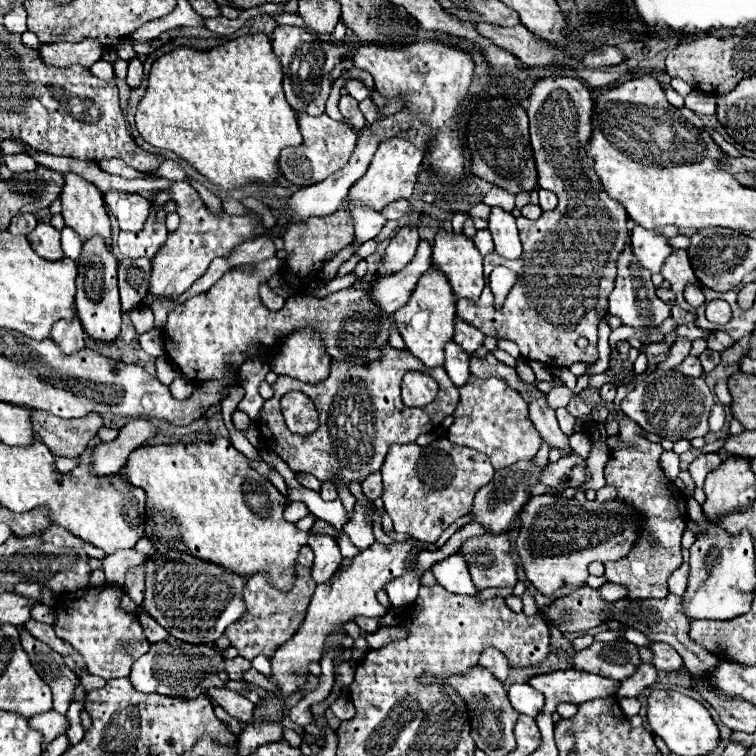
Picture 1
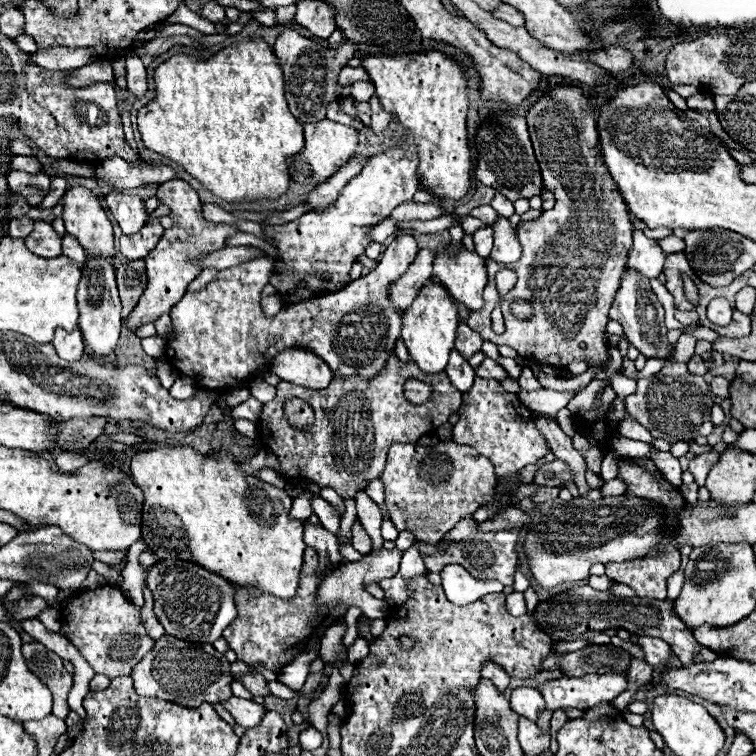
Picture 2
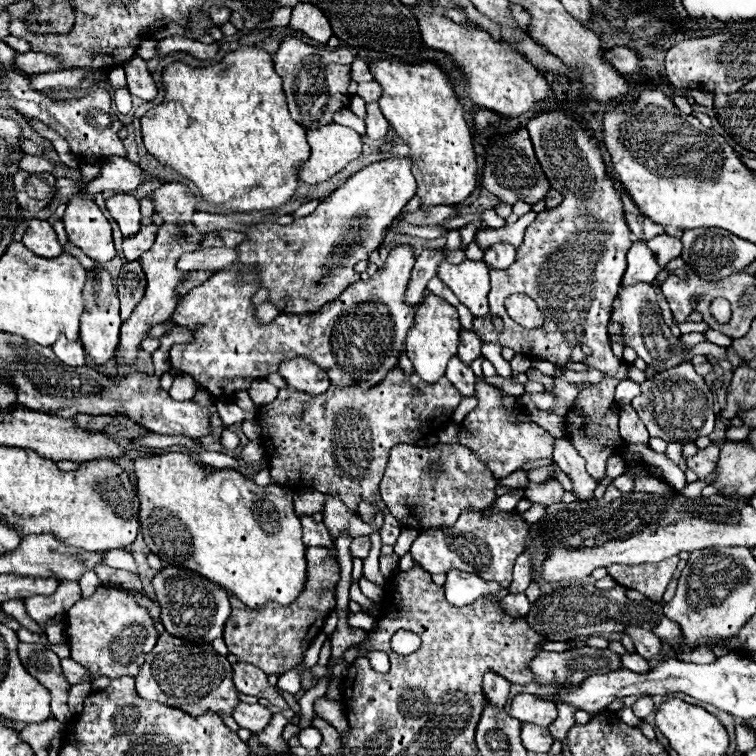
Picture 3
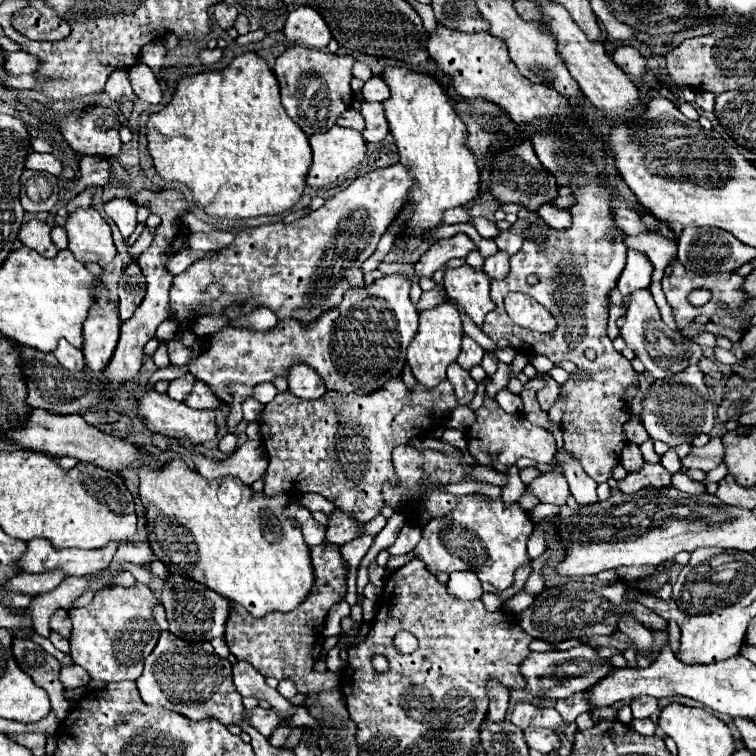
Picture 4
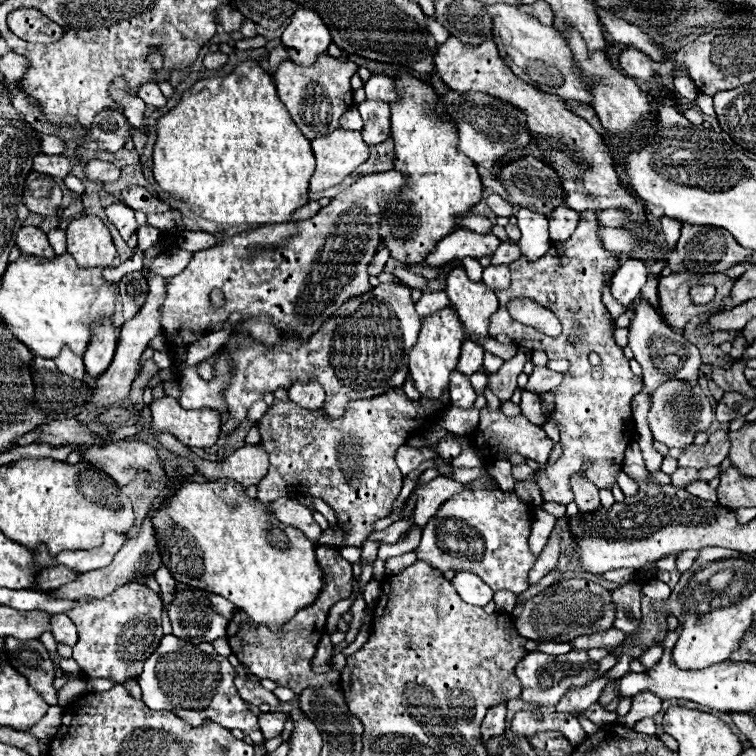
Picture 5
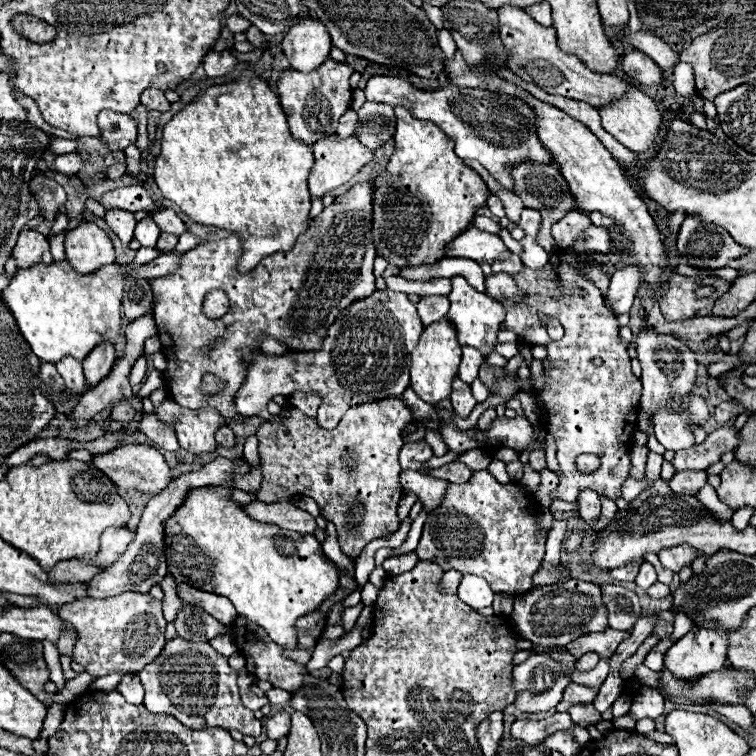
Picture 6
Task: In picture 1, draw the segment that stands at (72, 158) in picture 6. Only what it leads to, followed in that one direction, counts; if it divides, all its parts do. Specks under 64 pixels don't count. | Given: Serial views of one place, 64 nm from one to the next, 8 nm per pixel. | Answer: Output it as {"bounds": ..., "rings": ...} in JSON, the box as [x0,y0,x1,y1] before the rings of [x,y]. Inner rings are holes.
{"bounds":[4,154,38,172],"rings":[[[12,154],[12,156],[6,156],[4,158],[4,164],[12,172],[30,172],[30,170],[34,170],[38,166],[28,154]]]}

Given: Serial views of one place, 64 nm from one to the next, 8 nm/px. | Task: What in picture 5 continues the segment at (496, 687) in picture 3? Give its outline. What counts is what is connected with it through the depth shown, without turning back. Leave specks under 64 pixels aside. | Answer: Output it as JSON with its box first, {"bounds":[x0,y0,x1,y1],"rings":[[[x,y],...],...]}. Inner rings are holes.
{"bounds":[482,704,506,744],"rings":[[[506,704],[494,706],[488,710],[482,722],[482,742],[486,744],[490,738],[500,736],[504,732],[504,718],[506,718]]]}

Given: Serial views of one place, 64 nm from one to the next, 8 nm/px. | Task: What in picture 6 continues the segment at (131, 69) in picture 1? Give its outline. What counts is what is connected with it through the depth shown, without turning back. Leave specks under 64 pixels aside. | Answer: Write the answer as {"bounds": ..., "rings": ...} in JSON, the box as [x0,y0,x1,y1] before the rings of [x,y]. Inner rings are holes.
{"bounds":[140,88,170,112],"rings":[[[154,88],[142,92],[140,104],[142,104],[146,110],[158,110],[158,112],[168,112],[168,110],[170,110],[170,102],[166,100],[166,96],[164,96],[160,90],[154,90]]]}

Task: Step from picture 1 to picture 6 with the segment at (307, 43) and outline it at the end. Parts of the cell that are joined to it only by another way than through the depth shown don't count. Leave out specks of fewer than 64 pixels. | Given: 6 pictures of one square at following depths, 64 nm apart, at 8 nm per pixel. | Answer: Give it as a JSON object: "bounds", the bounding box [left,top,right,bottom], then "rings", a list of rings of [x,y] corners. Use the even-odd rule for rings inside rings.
{"bounds":[278,60,354,146],"rings":[[[326,60],[320,68],[314,72],[296,72],[286,70],[278,82],[280,90],[280,104],[286,112],[290,132],[296,140],[300,140],[306,146],[316,144],[316,140],[328,138],[338,128],[338,118],[350,108],[352,102],[352,86],[348,84],[348,78],[354,70],[348,64],[340,64],[334,60]]]}

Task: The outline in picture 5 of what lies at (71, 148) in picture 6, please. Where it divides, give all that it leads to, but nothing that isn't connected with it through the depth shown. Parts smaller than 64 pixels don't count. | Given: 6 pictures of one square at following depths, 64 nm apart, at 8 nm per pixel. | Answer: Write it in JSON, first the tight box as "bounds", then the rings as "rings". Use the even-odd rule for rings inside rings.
{"bounds":[42,136,66,154],"rings":[[[44,136],[42,152],[44,154],[64,154],[66,152],[66,142],[60,140],[58,136]]]}

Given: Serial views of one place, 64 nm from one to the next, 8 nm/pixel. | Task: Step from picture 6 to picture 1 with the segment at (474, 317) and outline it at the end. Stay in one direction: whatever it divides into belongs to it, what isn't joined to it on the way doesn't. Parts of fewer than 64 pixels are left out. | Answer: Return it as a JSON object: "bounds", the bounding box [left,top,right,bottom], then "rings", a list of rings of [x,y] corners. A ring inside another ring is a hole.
{"bounds":[432,230,486,304],"rings":[[[440,230],[436,234],[432,260],[450,282],[456,298],[466,298],[474,304],[478,302],[486,280],[482,272],[482,256],[472,240],[464,234],[448,234]]]}

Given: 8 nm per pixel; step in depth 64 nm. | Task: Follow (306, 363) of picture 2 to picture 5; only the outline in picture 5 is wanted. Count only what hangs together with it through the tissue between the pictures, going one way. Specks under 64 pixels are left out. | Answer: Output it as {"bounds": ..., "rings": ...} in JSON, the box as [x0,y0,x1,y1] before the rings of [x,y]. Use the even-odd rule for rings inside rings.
{"bounds":[288,384,326,410],"rings":[[[294,384],[288,390],[288,398],[306,410],[316,410],[322,406],[326,394],[320,384]]]}

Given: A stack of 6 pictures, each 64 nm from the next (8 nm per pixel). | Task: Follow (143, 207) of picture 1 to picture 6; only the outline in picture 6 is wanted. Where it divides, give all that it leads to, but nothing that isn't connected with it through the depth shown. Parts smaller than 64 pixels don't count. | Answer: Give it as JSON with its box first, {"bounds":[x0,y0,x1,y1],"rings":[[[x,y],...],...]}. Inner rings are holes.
{"bounds":[106,210,136,244],"rings":[[[110,210],[106,212],[106,224],[112,228],[112,232],[122,240],[122,244],[130,244],[132,240],[132,232],[136,226],[136,220],[132,216],[132,212],[120,212],[120,210]]]}

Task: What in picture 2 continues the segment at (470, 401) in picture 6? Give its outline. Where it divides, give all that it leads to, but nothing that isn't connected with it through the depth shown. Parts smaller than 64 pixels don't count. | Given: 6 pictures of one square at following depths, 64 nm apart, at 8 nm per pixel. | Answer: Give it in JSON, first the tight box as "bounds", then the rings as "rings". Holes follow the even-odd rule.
{"bounds":[446,350,476,392],"rings":[[[454,350],[450,354],[448,366],[446,366],[446,376],[450,378],[450,382],[460,390],[460,392],[468,392],[472,388],[472,382],[476,378],[474,368]]]}

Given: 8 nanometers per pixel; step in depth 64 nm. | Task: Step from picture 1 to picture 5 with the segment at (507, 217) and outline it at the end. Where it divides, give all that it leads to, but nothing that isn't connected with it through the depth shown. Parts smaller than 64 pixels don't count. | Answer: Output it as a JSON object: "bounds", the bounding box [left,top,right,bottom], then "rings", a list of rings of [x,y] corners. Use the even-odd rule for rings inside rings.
{"bounds":[482,266,510,290],"rings":[[[488,266],[482,280],[490,290],[506,290],[510,288],[510,270],[506,266]]]}

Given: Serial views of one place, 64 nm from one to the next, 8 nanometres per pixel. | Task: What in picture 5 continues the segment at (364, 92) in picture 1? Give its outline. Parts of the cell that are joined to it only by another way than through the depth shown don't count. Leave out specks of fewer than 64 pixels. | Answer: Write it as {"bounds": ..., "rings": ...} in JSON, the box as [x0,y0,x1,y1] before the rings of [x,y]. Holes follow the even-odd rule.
{"bounds":[366,74,400,104],"rings":[[[374,74],[366,84],[366,98],[368,100],[382,100],[386,104],[400,100],[400,94],[396,92],[396,82],[392,76],[384,76],[384,74]]]}

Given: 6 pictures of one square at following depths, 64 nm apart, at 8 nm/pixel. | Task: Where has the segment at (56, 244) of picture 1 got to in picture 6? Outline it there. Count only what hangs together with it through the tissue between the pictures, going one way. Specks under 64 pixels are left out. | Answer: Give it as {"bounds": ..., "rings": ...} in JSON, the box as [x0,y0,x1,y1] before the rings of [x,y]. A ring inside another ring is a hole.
{"bounds":[12,230,52,268],"rings":[[[22,230],[12,250],[12,258],[18,268],[32,268],[34,264],[52,264],[48,238],[34,230]]]}

